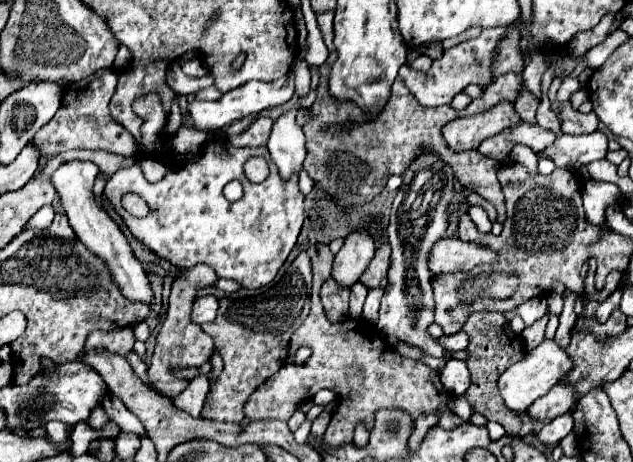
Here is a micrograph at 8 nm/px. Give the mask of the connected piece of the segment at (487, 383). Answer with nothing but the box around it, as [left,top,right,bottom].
[462,312,526,434]

